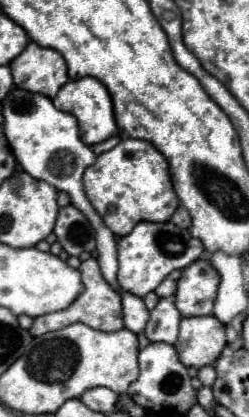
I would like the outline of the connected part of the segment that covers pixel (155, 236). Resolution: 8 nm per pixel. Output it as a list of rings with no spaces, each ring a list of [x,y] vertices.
[[[139,222],[127,236],[117,244],[119,248],[119,284],[123,290],[135,296],[145,296],[155,290],[163,278],[173,270],[183,270],[195,262],[205,250],[201,240],[193,238],[189,230],[175,226],[173,222]]]

